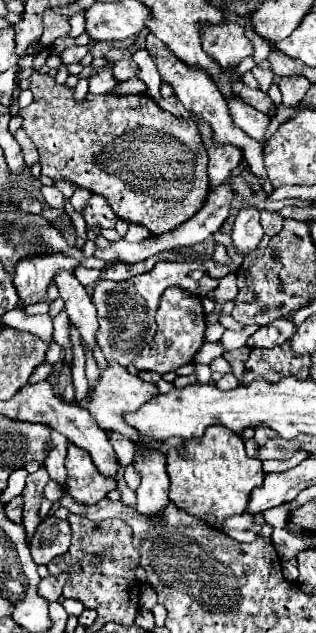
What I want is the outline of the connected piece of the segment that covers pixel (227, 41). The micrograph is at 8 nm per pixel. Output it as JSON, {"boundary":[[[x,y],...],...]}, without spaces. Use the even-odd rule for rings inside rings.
{"boundary":[[[232,21],[222,27],[210,27],[202,35],[204,51],[216,59],[222,67],[236,67],[248,55],[252,55],[252,43],[246,39],[244,29]]]}

